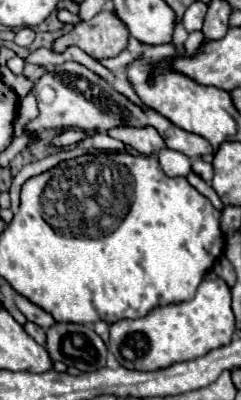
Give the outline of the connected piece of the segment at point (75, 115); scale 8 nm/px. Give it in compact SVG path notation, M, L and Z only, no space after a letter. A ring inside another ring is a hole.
M64 62L62 66L56 66L54 72L48 72L46 76L42 76L36 82L36 92L34 94L36 94L36 100L38 100L40 116L26 124L26 130L32 132L32 134L40 134L42 130L56 128L56 126L78 126L78 128L84 128L84 130L102 132L102 130L116 128L120 124L132 124L134 128L146 128L146 126L156 128L160 132L160 136L164 138L168 148L172 148L176 152L182 152L188 158L202 156L202 144L210 144L202 136L174 126L168 118L164 118L156 110L140 108L138 104L130 102L124 94L116 92L104 78L96 76L94 72L80 66L78 62ZM72 78L86 80L88 86L80 90L76 84L72 84Z

